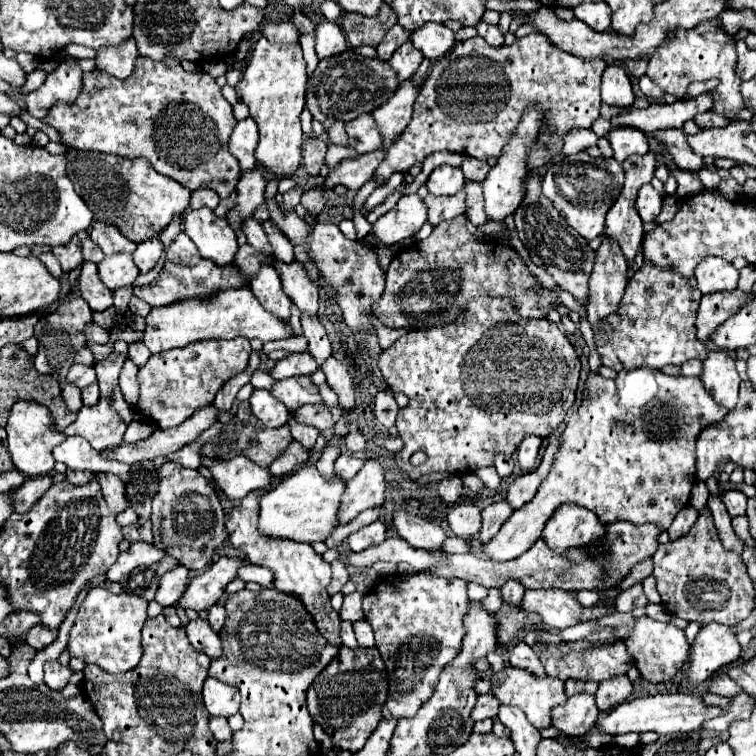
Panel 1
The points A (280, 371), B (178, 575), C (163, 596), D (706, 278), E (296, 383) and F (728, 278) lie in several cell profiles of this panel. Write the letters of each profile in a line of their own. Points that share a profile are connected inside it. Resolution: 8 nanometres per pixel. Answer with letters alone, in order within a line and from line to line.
A
B C
D F
E

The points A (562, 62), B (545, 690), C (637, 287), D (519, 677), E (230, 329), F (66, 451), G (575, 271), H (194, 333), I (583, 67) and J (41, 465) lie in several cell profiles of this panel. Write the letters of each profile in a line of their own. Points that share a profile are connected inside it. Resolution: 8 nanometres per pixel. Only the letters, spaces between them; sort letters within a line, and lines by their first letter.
A I
B D
C
E H
F
G
J

